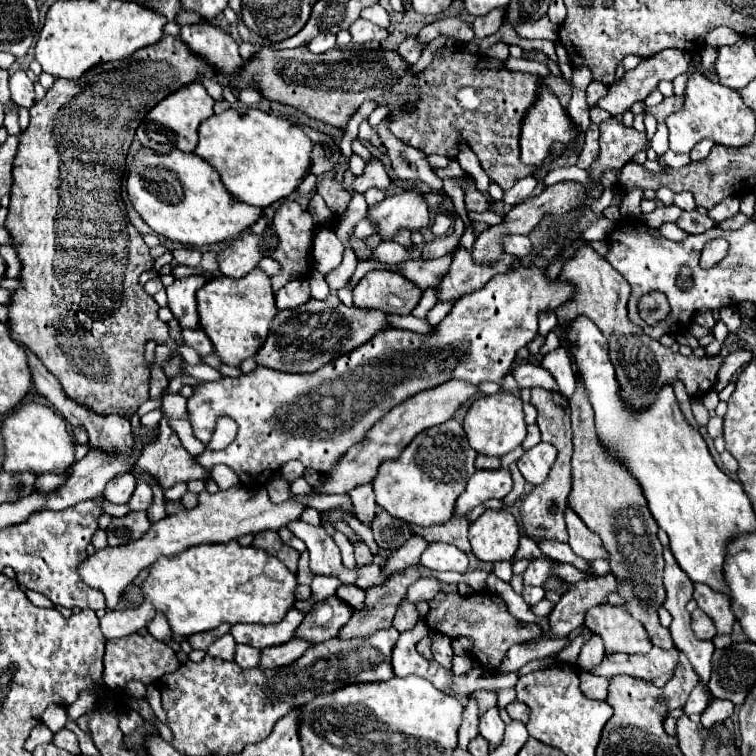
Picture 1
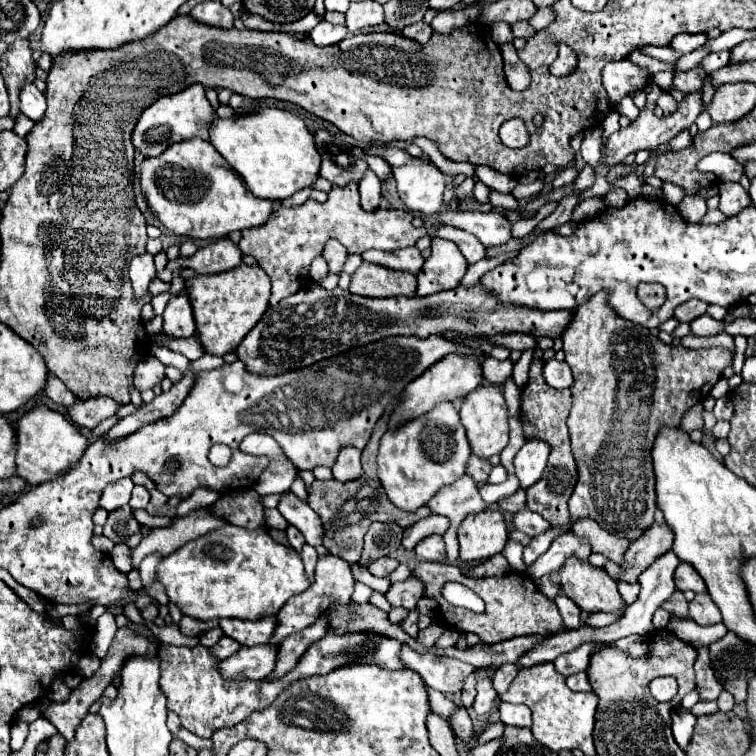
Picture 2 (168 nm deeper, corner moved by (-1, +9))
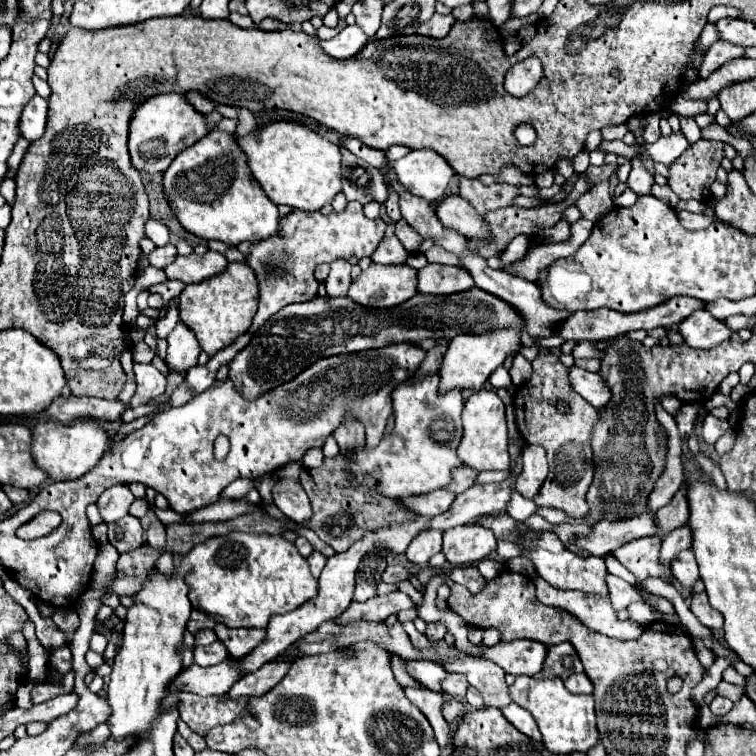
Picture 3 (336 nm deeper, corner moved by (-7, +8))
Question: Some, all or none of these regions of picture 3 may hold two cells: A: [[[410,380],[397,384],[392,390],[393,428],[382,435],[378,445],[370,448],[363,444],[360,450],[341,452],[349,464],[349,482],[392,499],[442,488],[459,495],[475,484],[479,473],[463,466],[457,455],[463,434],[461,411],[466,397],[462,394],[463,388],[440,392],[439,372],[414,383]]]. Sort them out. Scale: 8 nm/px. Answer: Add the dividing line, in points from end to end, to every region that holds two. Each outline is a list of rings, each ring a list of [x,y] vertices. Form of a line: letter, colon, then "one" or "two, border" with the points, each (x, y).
A: two, border (462, 465), (459, 464), (450, 472), (450, 480), (445, 485), (445, 488)

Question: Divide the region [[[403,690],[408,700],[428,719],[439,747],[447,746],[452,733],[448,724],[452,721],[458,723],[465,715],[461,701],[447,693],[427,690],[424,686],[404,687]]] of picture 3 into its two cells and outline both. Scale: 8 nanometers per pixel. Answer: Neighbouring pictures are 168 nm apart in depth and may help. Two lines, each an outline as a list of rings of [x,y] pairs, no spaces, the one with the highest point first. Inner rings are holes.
[[[404,687],[404,694],[416,708],[422,711],[434,730],[435,739],[439,747],[447,746],[450,739],[448,722],[442,716],[442,692],[436,693],[423,687]]]
[[[442,693],[443,705],[442,705],[442,716],[448,723],[452,721],[458,723],[461,720],[461,716],[465,715],[464,707],[460,700],[447,693]]]

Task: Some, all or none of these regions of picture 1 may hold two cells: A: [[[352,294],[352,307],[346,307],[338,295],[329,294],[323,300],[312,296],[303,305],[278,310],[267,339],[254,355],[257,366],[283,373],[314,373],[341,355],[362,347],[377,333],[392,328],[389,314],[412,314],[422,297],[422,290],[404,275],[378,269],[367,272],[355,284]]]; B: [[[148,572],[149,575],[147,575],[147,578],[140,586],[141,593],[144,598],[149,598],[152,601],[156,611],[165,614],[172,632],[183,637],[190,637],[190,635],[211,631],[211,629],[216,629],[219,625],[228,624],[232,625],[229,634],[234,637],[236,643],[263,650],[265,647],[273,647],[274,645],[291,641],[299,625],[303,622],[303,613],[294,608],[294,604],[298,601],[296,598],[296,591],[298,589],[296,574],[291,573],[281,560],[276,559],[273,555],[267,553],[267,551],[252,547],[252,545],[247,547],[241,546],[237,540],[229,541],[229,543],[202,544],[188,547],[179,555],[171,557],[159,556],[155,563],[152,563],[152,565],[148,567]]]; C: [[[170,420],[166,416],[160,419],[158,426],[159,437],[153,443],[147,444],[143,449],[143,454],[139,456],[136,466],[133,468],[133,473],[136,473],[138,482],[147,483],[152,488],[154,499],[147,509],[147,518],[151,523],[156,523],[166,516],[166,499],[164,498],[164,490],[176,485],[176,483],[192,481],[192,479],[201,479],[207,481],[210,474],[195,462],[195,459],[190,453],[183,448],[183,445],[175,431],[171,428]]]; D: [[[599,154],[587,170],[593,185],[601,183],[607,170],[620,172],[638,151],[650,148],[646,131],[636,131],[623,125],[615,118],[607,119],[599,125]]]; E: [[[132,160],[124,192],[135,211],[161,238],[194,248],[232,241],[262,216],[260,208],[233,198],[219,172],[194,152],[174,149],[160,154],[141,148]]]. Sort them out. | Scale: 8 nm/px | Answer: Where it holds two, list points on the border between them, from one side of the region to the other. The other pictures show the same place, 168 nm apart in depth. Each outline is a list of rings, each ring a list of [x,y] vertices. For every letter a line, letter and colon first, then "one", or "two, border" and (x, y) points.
A: two, border (353, 306), (380, 309), (389, 313)
B: two, border (293, 608), (277, 622), (266, 624), (260, 622), (236, 623), (232, 626)
C: two, border (136, 473), (147, 473), (164, 489)
D: one
E: one

